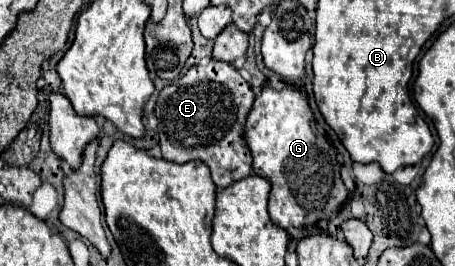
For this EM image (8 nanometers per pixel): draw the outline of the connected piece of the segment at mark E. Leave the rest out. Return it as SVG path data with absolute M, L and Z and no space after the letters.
M226 61L192 65L176 83L164 87L156 103L162 157L172 163L204 161L218 189L252 173L252 155L244 139L244 123L254 103L254 91L240 71Z

